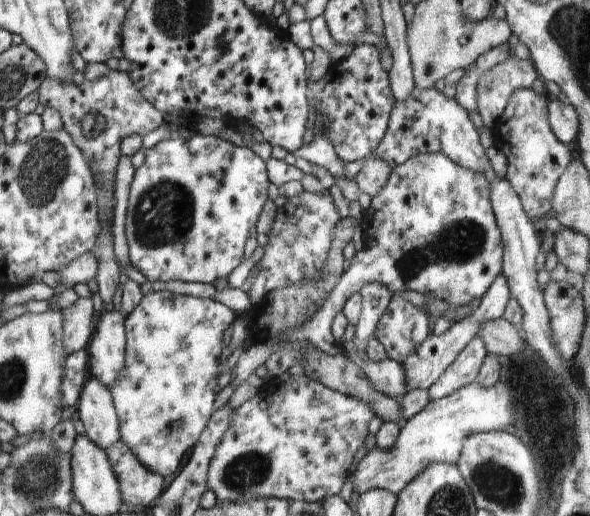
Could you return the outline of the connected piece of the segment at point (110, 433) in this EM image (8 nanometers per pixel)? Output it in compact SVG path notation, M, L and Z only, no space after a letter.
M90 376L85 380L75 418L81 420L84 434L105 451L121 439L120 423L110 388L95 377Z

